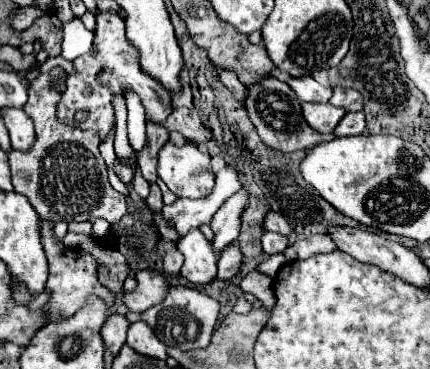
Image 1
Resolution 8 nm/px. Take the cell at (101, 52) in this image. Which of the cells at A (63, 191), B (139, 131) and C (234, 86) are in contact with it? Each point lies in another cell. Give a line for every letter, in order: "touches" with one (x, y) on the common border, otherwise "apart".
A: touches (73, 126)
B: touches (140, 102)
C: apart

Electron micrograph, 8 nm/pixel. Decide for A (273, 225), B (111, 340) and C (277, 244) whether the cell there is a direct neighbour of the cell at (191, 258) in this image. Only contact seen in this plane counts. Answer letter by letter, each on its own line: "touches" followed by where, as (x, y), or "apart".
A: apart
B: apart
C: apart

